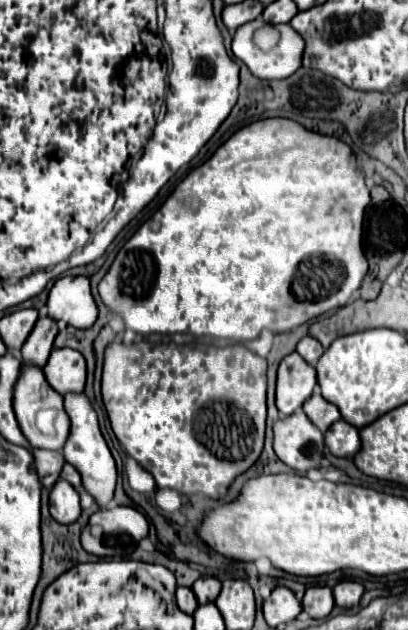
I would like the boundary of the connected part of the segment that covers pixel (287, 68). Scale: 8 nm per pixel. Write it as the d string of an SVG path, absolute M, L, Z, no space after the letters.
M260 18L254 20L254 22L242 24L242 28L238 28L238 30L234 32L234 40L232 40L232 52L234 52L234 56L236 56L238 60L242 60L242 62L252 70L252 74L258 76L258 78L262 78L262 80L282 80L282 78L286 78L286 76L292 76L292 74L302 66L304 38L302 38L290 24L280 24L280 26L278 26L278 30L280 30L280 34L282 34L280 44L278 44L276 48L264 52L264 50L260 50L260 48L256 48L254 42L252 42L252 34L254 34L254 30L256 30L258 26L260 26Z

